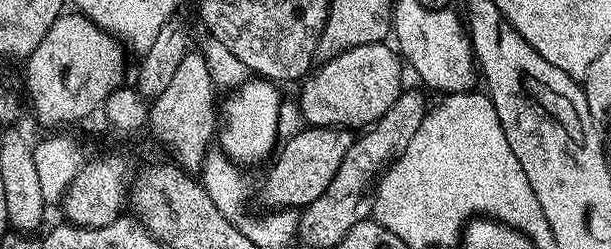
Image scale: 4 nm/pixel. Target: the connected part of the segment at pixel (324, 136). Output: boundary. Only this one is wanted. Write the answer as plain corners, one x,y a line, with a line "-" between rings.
309,125
303,128
303,131
296,132
286,144
283,142
273,156
274,164
270,167
266,188
262,191
267,205
270,206
267,208
301,209
316,201
316,197
320,197
320,193
328,189
328,181
336,177
336,169
340,169
344,153
348,153
348,149
354,144
355,136
346,129

